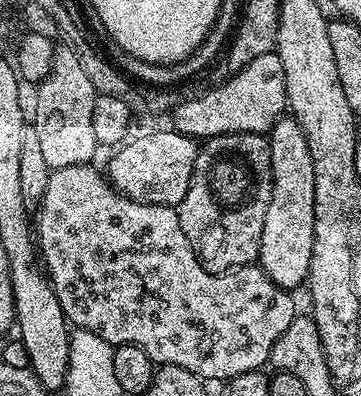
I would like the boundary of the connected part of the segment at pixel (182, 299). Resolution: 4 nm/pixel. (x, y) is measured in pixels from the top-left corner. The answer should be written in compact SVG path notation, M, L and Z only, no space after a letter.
M87 164L81 168L71 168L57 171L56 176L51 177L46 186L46 192L40 200L42 206L38 210L38 219L32 222L32 230L36 235L36 246L40 251L41 261L44 263L45 273L48 275L49 283L56 292L56 300L60 304L63 316L71 327L79 330L87 330L96 336L100 336L111 346L135 346L144 348L148 356L156 364L163 366L179 366L188 368L188 372L198 375L203 380L210 378L222 378L229 380L247 374L253 370L261 371L270 361L270 353L276 344L276 340L284 334L288 324L296 317L294 310L294 297L291 291L283 290L263 272L262 267L257 264L240 266L233 272L224 274L211 274L205 270L198 261L195 243L182 231L183 219L178 217L178 211L172 206L162 206L156 203L138 202L136 199L127 198L119 193L111 185L109 178L103 171L97 170L94 164Z

